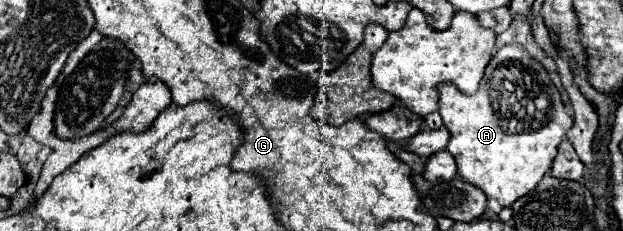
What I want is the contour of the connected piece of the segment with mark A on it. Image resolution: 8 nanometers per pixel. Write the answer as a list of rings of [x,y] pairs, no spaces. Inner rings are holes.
[[[517,44],[501,48],[491,60],[491,96],[483,88],[475,92],[475,96],[463,96],[459,90],[451,88],[451,84],[439,84],[437,92],[439,114],[451,134],[447,152],[451,152],[457,162],[457,176],[481,188],[487,198],[499,200],[501,206],[513,206],[517,198],[535,190],[539,180],[549,174],[557,156],[557,146],[565,138],[565,132],[573,126],[573,118],[567,114],[567,108],[561,102],[559,90],[549,84],[547,72]]]

